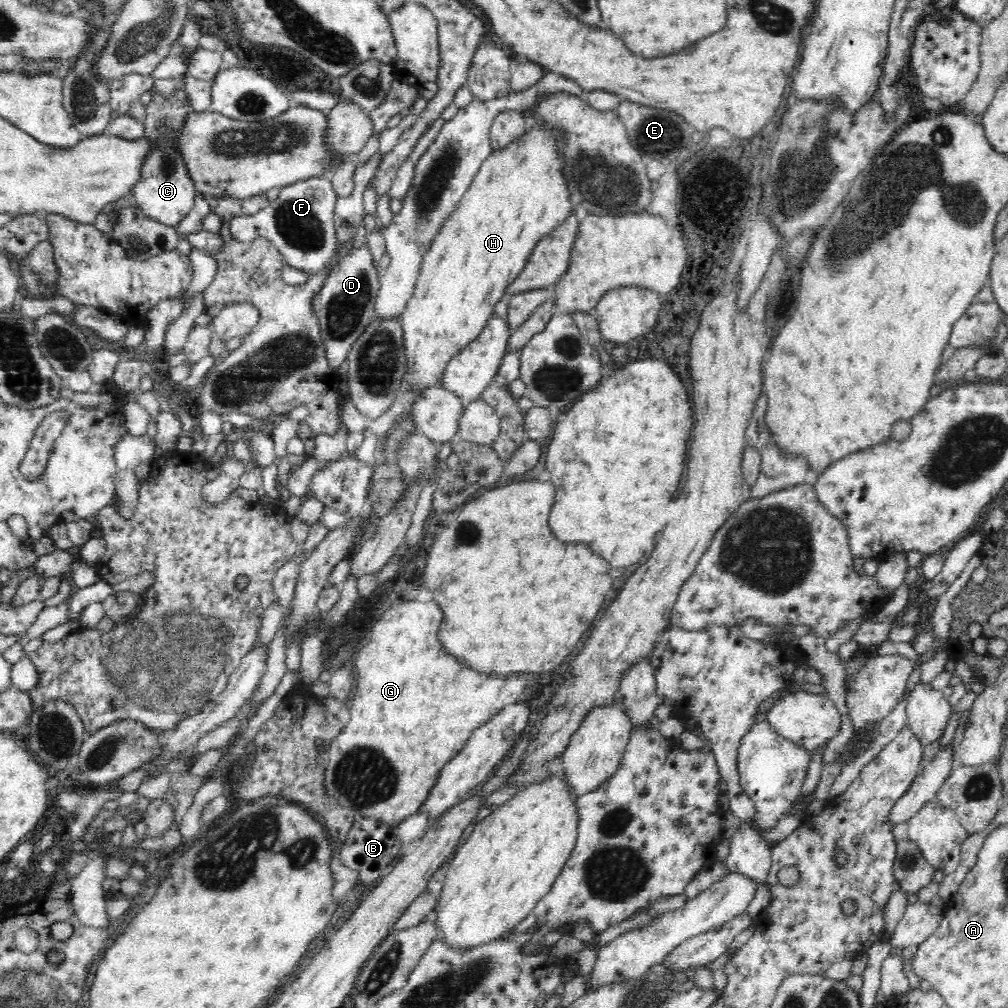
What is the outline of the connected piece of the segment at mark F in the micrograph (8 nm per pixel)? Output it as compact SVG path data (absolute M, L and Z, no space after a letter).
M312 177L278 190L277 197L268 206L248 216L232 216L225 220L231 237L238 242L268 237L281 252L284 262L316 274L326 268L336 250L334 208L337 195L328 177Z

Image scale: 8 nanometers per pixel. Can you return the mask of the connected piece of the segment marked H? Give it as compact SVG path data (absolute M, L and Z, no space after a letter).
M533 121L521 135L518 140L512 140L508 146L493 150L487 156L487 159L482 162L473 181L467 188L467 191L456 203L454 212L444 221L438 236L432 241L430 250L424 255L419 277L416 282L416 288L401 314L402 328L404 329L404 346L406 346L405 354L409 357L409 368L411 368L408 374L406 374L406 380L404 380L404 382L405 385L414 385L414 387L416 387L416 392L414 392L414 394L417 394L417 392L424 387L441 384L441 372L444 370L444 366L448 364L448 360L450 360L454 354L458 354L458 351L482 330L485 322L492 317L492 314L495 314L495 305L502 300L502 298L505 298L506 287L512 284L513 280L520 274L525 260L532 252L534 246L536 246L536 243L544 235L550 234L551 230L556 228L556 226L560 226L562 222L565 222L573 213L574 204L572 204L570 200L570 189L568 188L568 179L566 179L564 169L566 165L564 151L568 145L566 129L564 129L562 125L556 125L556 123L550 123L548 125L548 123L542 123L542 121Z

